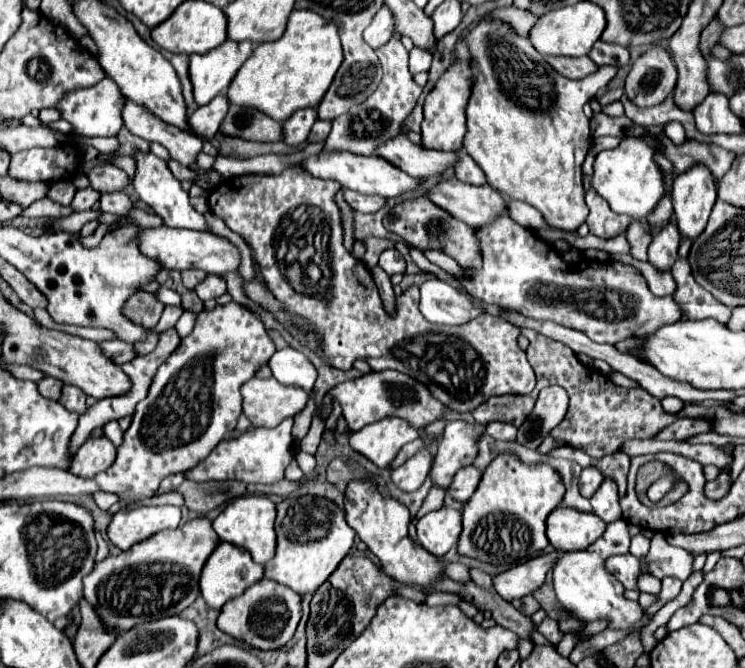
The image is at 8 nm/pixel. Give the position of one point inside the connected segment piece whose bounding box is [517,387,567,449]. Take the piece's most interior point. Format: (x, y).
(549, 410)

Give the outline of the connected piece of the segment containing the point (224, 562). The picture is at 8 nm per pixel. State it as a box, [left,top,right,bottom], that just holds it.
[201,541,265,609]

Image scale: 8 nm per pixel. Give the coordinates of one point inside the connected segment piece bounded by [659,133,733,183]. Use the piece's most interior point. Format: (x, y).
(717, 160)

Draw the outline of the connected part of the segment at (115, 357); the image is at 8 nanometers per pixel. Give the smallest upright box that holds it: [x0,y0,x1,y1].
[99,341,137,365]

